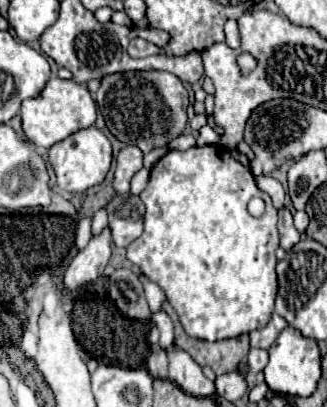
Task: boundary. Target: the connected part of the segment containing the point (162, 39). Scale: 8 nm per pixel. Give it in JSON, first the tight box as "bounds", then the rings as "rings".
{"bounds":[141,28,169,46],"rings":[[[145,28],[145,30],[141,30],[141,36],[143,36],[143,38],[147,38],[149,42],[157,44],[157,46],[167,44],[167,40],[169,40],[167,32],[163,32],[163,30],[155,30],[155,28]]]}

